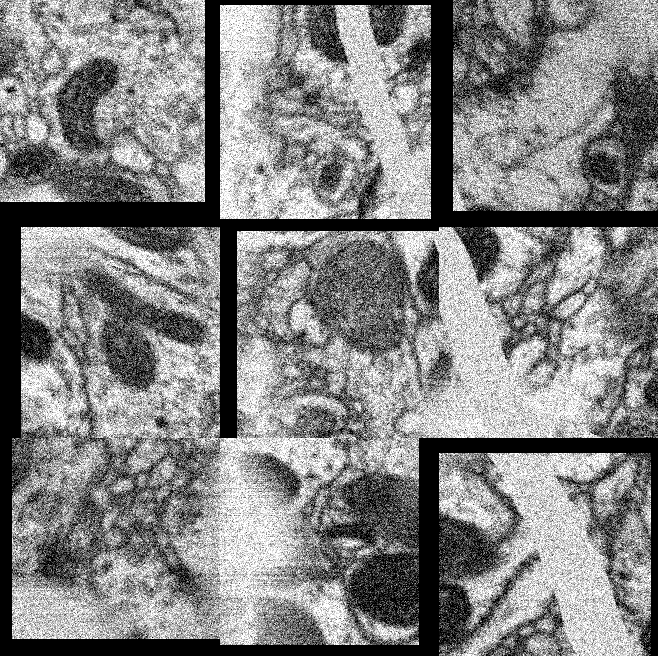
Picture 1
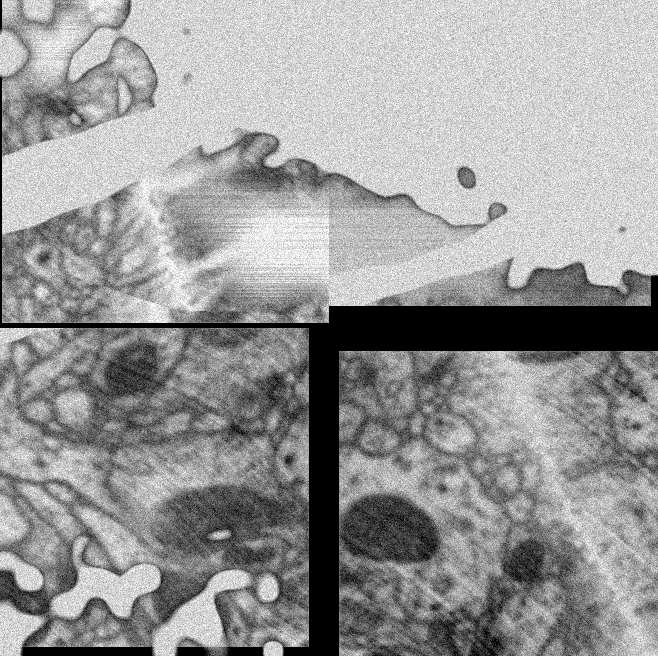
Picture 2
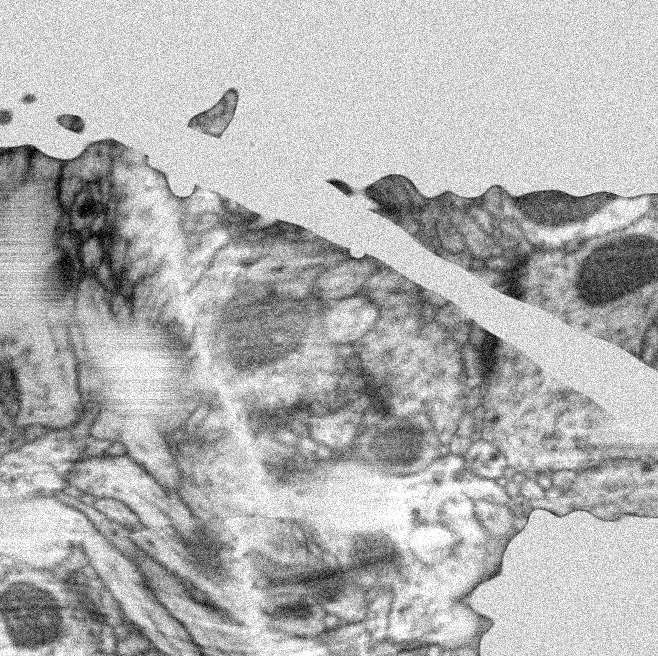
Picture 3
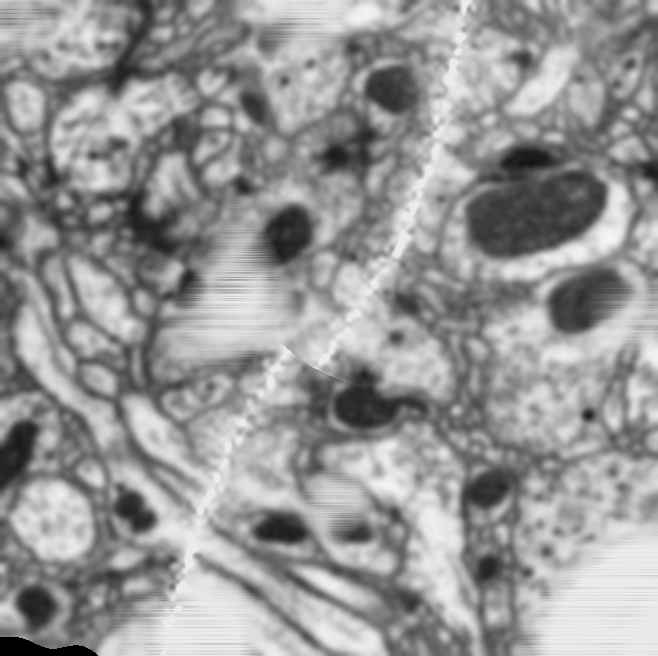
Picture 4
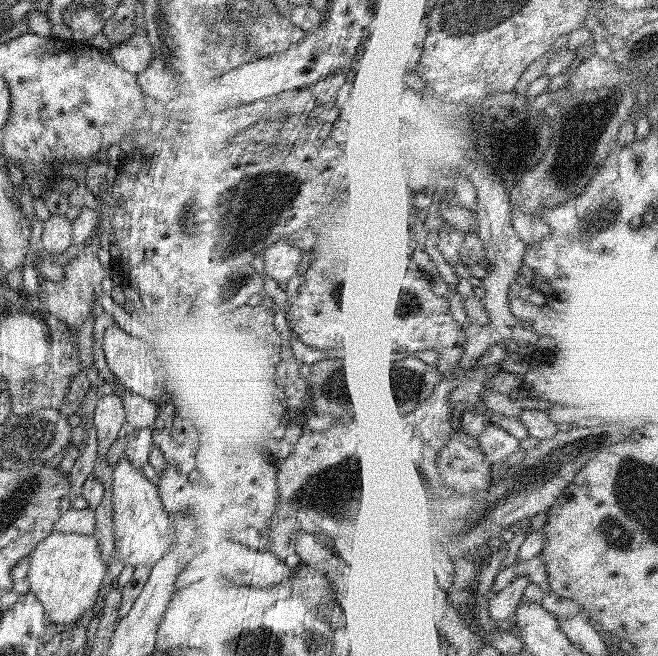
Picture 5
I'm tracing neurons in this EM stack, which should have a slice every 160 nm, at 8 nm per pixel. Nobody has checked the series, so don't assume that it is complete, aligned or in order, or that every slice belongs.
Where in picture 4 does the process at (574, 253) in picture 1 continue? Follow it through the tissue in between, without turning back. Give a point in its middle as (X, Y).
(104, 299)

